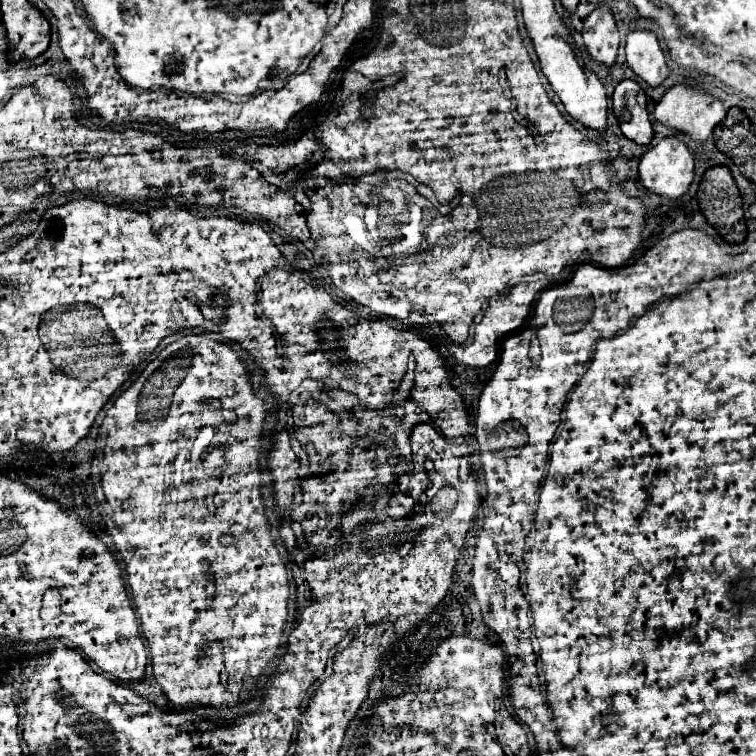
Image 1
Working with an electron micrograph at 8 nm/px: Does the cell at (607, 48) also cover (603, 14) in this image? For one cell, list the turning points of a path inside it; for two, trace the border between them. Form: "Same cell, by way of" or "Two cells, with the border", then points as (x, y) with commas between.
Same cell, by way of (603, 32)

